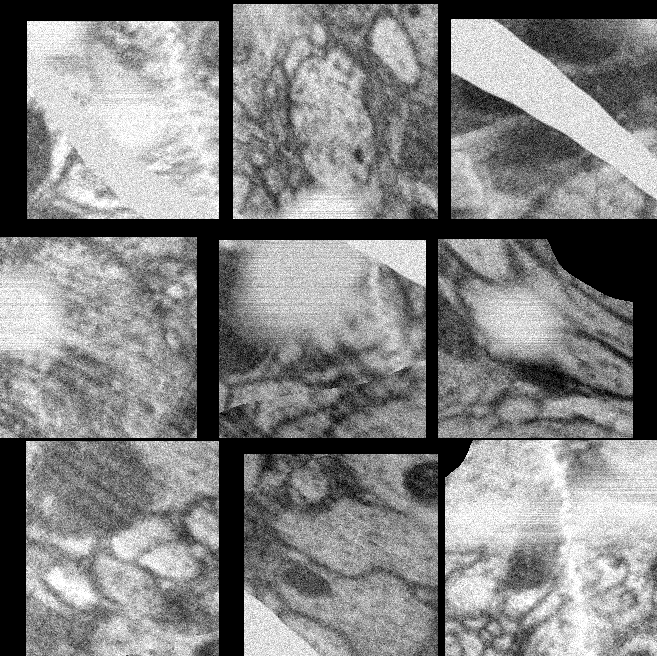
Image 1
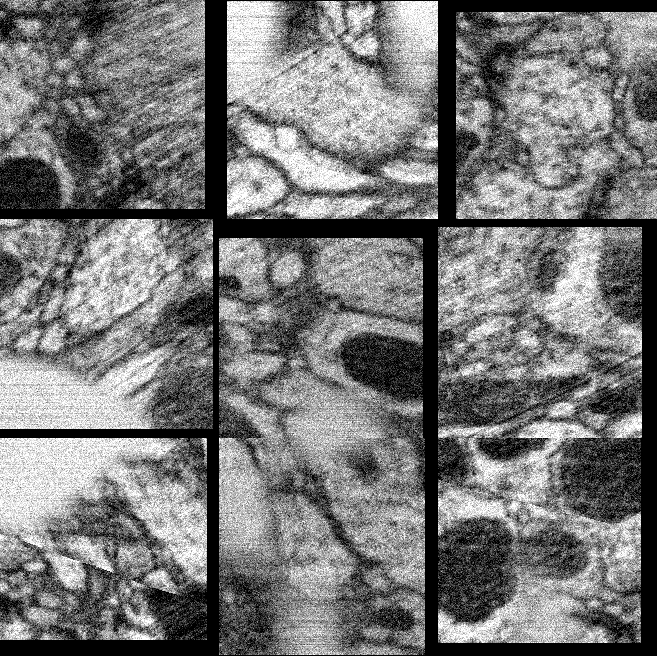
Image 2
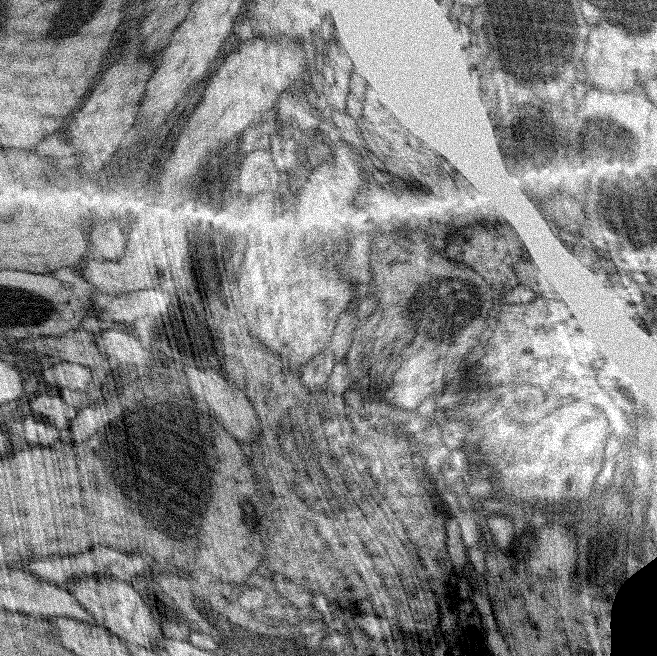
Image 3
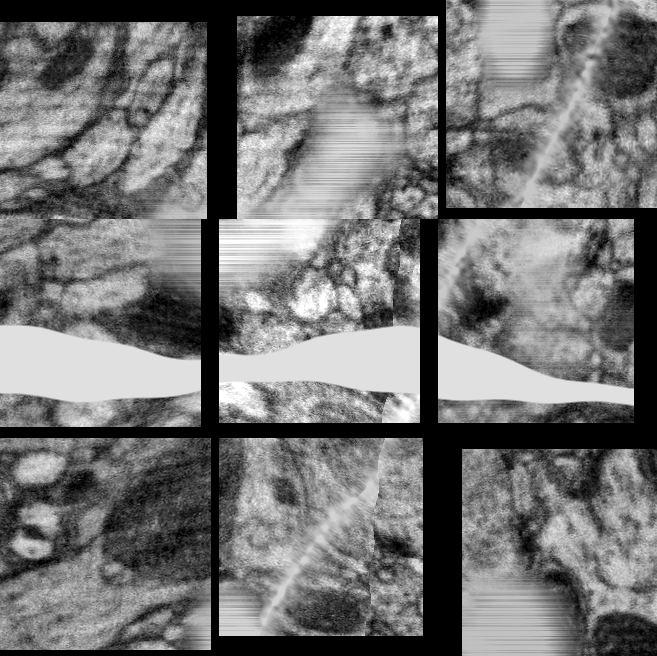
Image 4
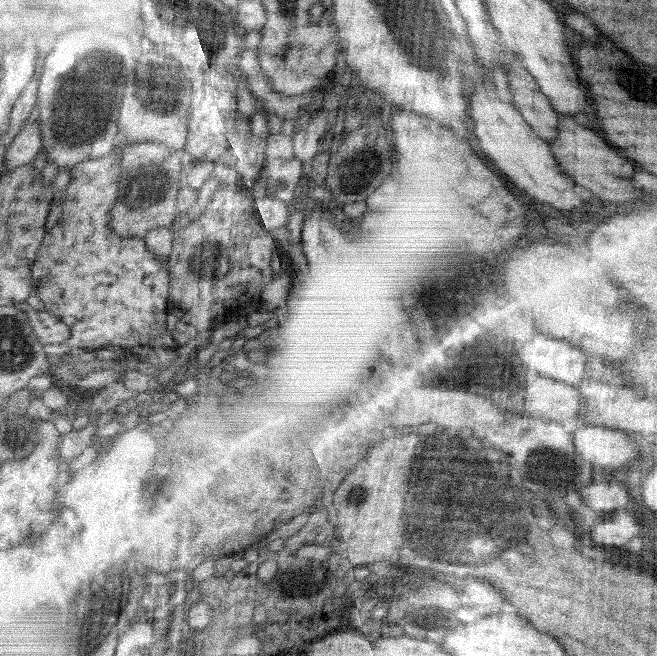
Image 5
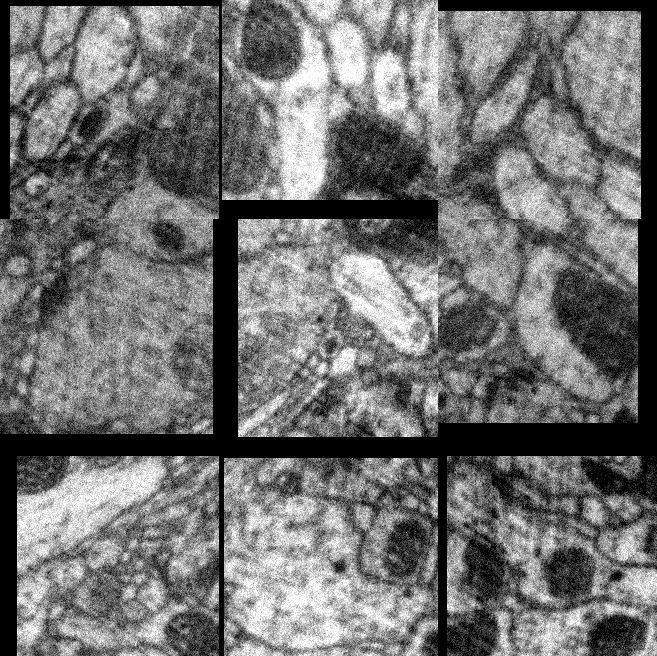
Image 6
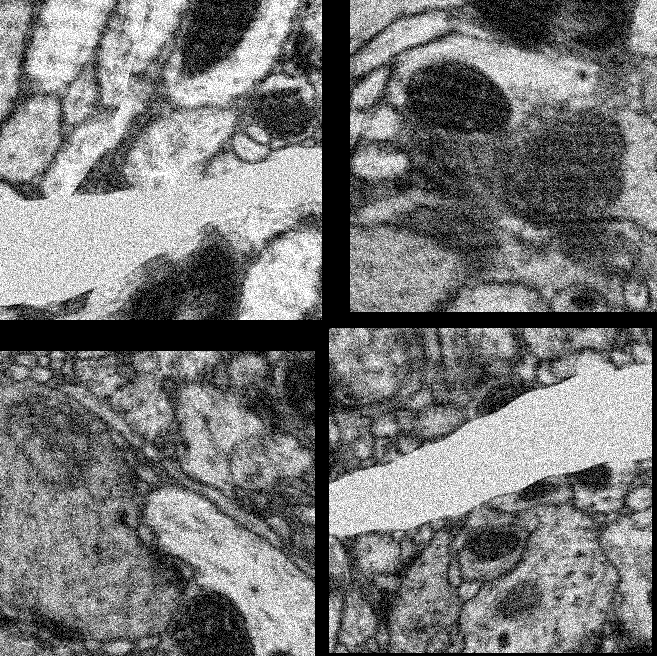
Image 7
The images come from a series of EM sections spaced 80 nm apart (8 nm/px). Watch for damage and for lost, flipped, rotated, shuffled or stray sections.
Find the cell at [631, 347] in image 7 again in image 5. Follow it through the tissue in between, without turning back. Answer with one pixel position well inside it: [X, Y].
[17, 68]

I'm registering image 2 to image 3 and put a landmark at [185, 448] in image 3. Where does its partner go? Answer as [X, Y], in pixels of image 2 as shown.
[192, 417]

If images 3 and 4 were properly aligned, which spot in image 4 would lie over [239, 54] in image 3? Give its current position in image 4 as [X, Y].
[247, 129]

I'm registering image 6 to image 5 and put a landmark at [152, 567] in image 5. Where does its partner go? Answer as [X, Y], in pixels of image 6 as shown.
[36, 403]

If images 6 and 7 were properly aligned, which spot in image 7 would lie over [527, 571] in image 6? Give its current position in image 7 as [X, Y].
[497, 352]

